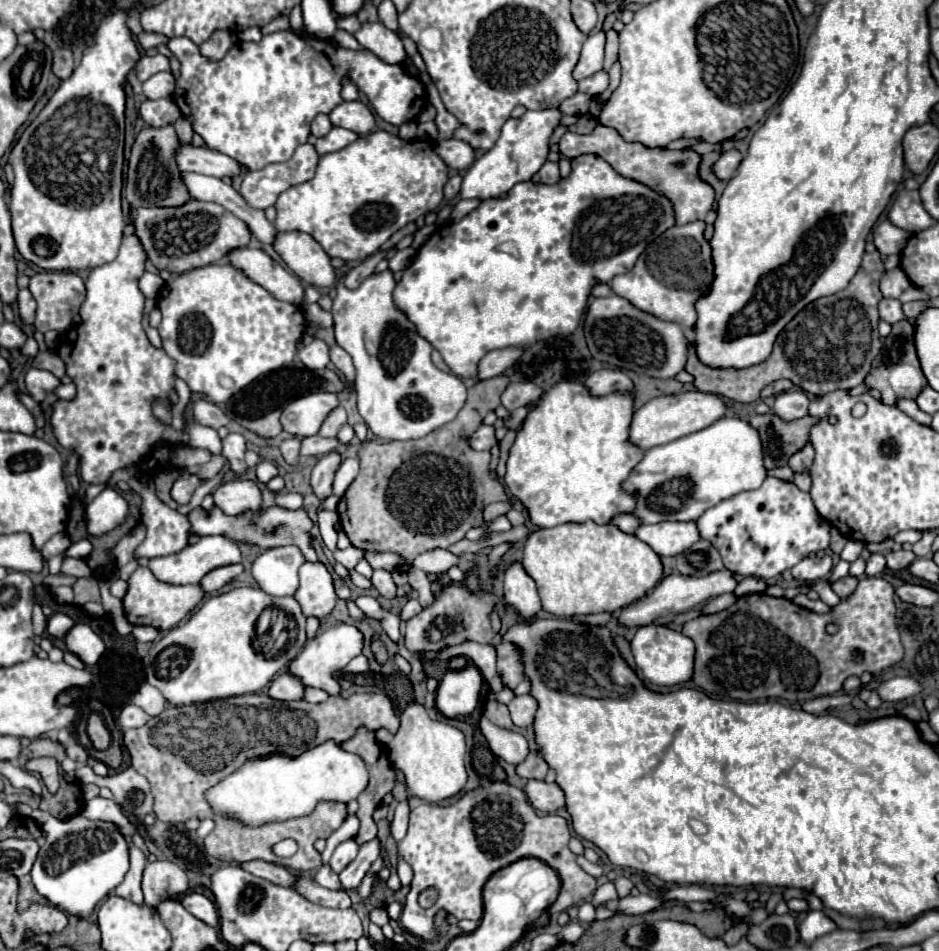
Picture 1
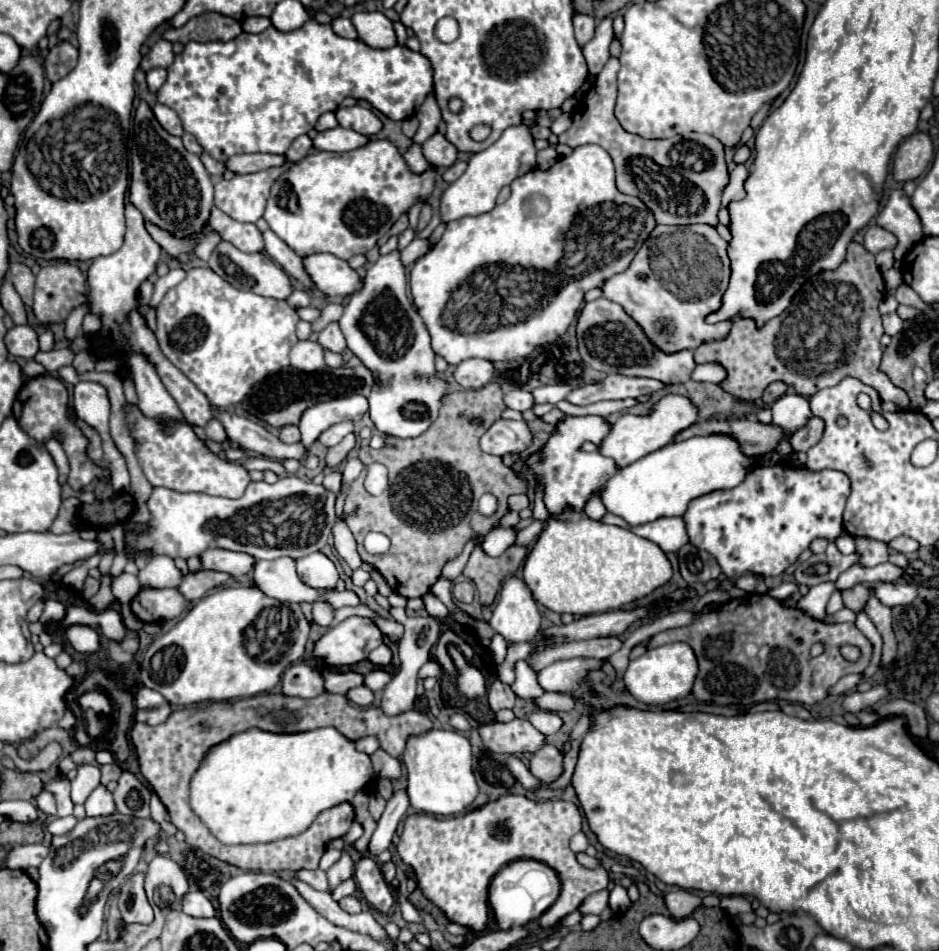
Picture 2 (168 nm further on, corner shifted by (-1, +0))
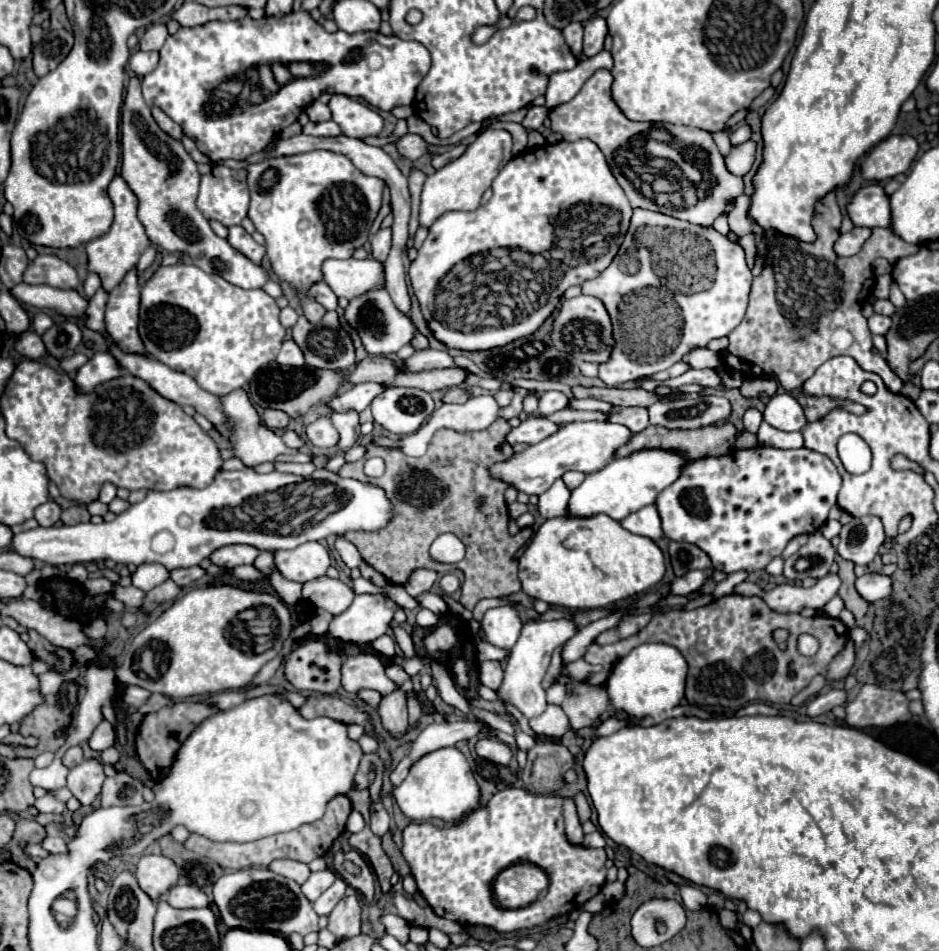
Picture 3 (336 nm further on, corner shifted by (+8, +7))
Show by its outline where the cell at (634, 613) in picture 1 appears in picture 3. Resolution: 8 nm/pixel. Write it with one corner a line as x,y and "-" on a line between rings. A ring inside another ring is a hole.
560,619
560,621
534,621
534,623
526,623
522,629
520,639
516,641
516,645
510,649
508,655
508,665
504,669
504,683
500,685
500,691
496,691
498,699
502,703
510,703
514,705
524,717
532,719
540,713
544,713
546,709
546,693
540,687
540,681
544,679
544,673
550,665
552,659
552,651
560,645
564,645
568,639
572,639
576,635
576,627
572,621
568,619

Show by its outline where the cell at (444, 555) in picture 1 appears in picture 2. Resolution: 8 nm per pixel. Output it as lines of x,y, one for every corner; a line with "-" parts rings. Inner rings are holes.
513,527
495,528
486,535
482,542
482,549
491,557
500,556
513,544
513,538
516,538
516,535
517,532

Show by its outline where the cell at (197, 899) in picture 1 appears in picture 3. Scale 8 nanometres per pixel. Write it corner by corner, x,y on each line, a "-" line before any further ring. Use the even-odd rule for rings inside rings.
174,885
168,895
166,901
176,907
176,909
190,909
190,907
206,907
208,905
208,897
192,885

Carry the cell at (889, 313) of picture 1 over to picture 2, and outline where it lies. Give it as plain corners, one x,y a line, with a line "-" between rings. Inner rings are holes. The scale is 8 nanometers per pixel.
897,312
885,314
885,316
883,316
883,328
885,328
885,334
895,336
897,332
901,332
901,328
903,328
903,320
899,318

